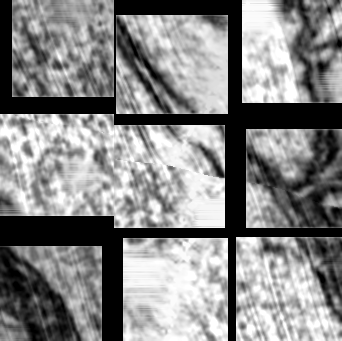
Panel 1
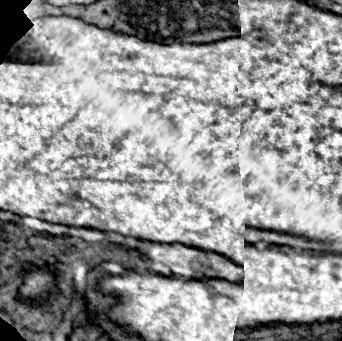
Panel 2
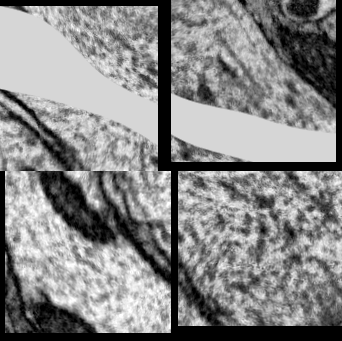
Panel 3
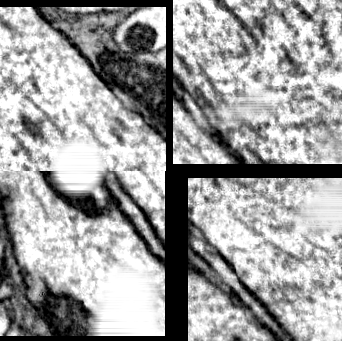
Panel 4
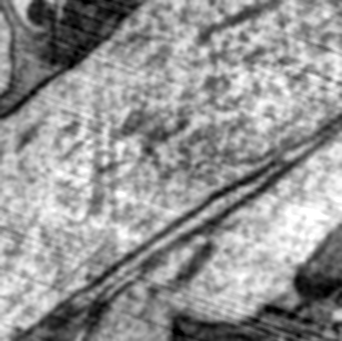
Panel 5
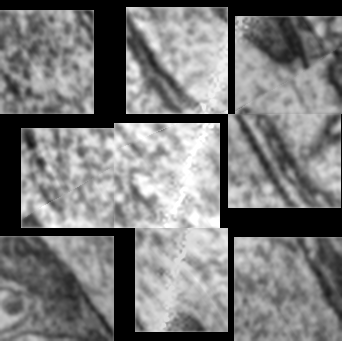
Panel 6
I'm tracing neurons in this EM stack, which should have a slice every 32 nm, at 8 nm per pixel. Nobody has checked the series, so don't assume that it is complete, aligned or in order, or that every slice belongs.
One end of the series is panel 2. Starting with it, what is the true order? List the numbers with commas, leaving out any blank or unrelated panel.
2, 1, 6, 5, 4, 3

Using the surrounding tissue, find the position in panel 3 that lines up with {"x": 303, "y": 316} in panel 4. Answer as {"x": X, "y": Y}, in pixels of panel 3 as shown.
{"x": 100, "y": 148}

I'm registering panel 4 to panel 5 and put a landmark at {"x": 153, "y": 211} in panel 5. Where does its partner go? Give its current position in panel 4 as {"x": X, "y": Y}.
{"x": 317, "y": 332}

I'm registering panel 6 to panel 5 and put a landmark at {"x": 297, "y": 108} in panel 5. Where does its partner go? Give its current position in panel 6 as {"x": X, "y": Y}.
{"x": 74, "y": 66}

